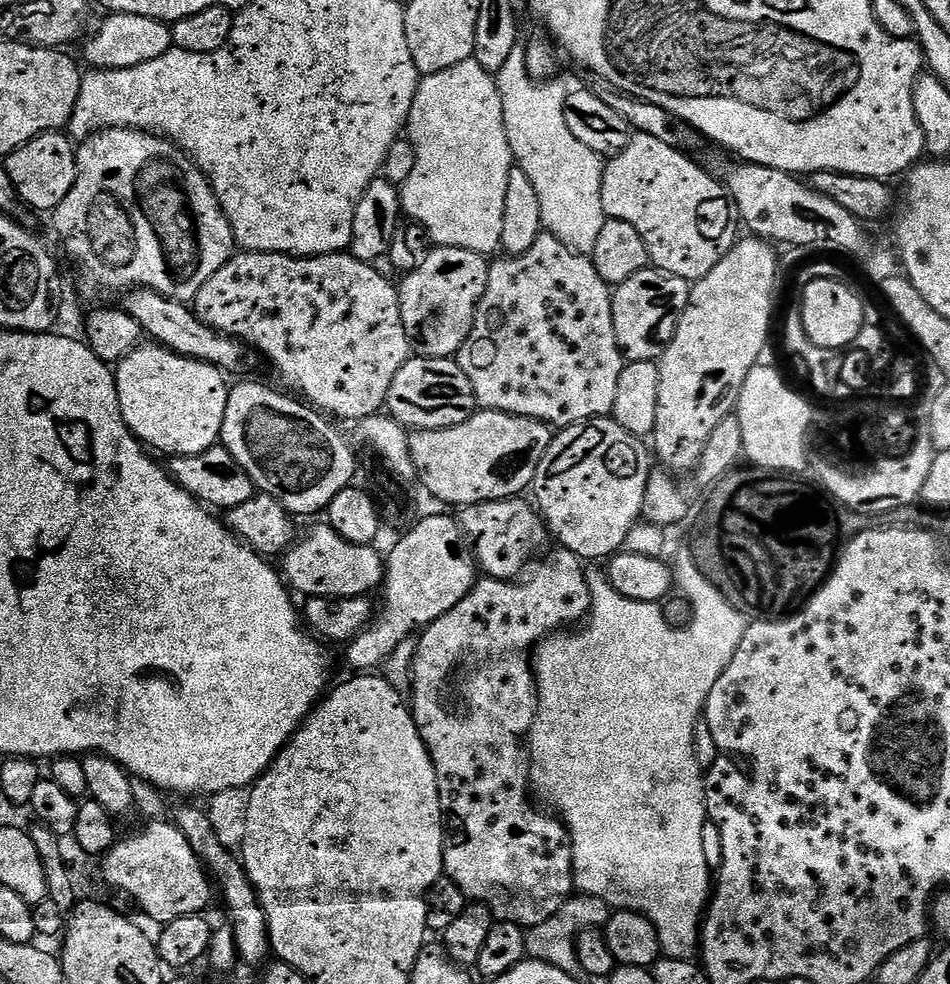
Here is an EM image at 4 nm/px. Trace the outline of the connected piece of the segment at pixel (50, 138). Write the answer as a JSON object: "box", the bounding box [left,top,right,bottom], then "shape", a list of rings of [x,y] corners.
{"box":[2,131,76,214],"shape":[[[63,131],[43,132],[18,150],[14,150],[3,161],[2,166],[10,174],[10,182],[16,187],[17,197],[32,208],[51,214],[70,194],[76,181],[76,148]]]}

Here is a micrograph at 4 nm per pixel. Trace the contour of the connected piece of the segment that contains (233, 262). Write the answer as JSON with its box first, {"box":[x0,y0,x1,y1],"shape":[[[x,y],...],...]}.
{"box":[194,250,410,422],"shape":[[[240,250],[229,258],[226,266],[222,266],[222,270],[218,270],[218,274],[214,274],[214,278],[210,278],[210,282],[206,282],[206,286],[202,286],[202,290],[198,290],[194,301],[194,311],[198,319],[206,322],[206,326],[251,344],[267,363],[269,360],[276,367],[277,374],[293,388],[291,391],[293,393],[301,392],[301,394],[296,394],[303,397],[311,407],[329,417],[341,416],[344,420],[359,422],[366,419],[367,416],[377,415],[387,405],[390,386],[398,375],[398,370],[402,370],[402,366],[410,358],[408,335],[406,334],[406,326],[402,322],[400,293],[397,285],[391,284],[392,282],[369,261],[360,260],[358,257],[344,252],[335,252],[329,256],[305,256],[301,258],[283,256],[281,252],[245,252]]]}

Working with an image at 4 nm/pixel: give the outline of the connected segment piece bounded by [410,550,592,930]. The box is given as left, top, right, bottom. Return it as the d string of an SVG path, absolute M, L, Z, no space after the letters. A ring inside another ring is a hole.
M556 550L556 553L549 560L544 560L536 569L534 569L535 567L531 569L531 572L533 571L532 577L525 584L511 580L477 579L475 586L470 590L470 594L466 594L466 598L462 598L462 602L458 602L458 606L454 606L454 610L442 614L442 618L438 618L433 624L427 625L419 633L419 636L421 636L420 640L417 639L415 641L416 652L412 656L412 666L410 669L410 688L411 691L416 691L412 696L412 700L410 696L412 717L418 726L418 734L422 734L422 742L426 746L426 750L436 767L440 805L444 811L444 823L446 825L444 876L447 879L453 880L458 886L462 886L462 890L468 895L469 901L485 904L492 911L493 917L497 921L506 924L518 924L525 930L538 926L542 922L546 922L546 918L558 914L558 910L562 910L562 906L567 900L572 899L574 895L572 838L569 836L567 828L564 827L563 823L555 815L552 815L553 817L543 816L532 805L533 797L530 795L530 761L525 737L527 737L528 731L532 729L532 723L536 717L536 678L532 670L532 661L528 657L530 649L547 636L567 629L569 626L579 625L587 617L588 613L592 611L592 591L588 588L588 578L585 569L583 567L580 569L580 567L582 567L581 561L573 556L571 552ZM459 664L476 664L476 669L469 674L468 681L464 684L464 709L461 712L455 712L454 709L447 708L440 701L440 692L447 690L448 679L451 678L452 671Z

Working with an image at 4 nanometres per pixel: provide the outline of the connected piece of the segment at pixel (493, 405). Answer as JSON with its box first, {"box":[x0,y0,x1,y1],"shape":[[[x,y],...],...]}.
{"box":[458,234,626,430],"shape":[[[542,234],[538,238],[538,242],[534,242],[534,246],[530,246],[530,250],[526,250],[526,254],[521,256],[505,255],[503,259],[493,259],[489,263],[486,294],[480,299],[474,326],[458,353],[458,363],[462,374],[466,374],[466,378],[470,378],[470,386],[474,386],[477,405],[489,412],[505,412],[511,416],[534,418],[544,424],[552,425],[556,430],[569,428],[572,424],[581,424],[584,420],[611,417],[614,410],[614,398],[618,398],[618,378],[622,378],[622,370],[626,363],[626,357],[620,351],[618,338],[614,334],[613,289],[601,278],[591,259],[585,253],[575,252],[573,248],[566,246],[558,238],[547,234]]]}

